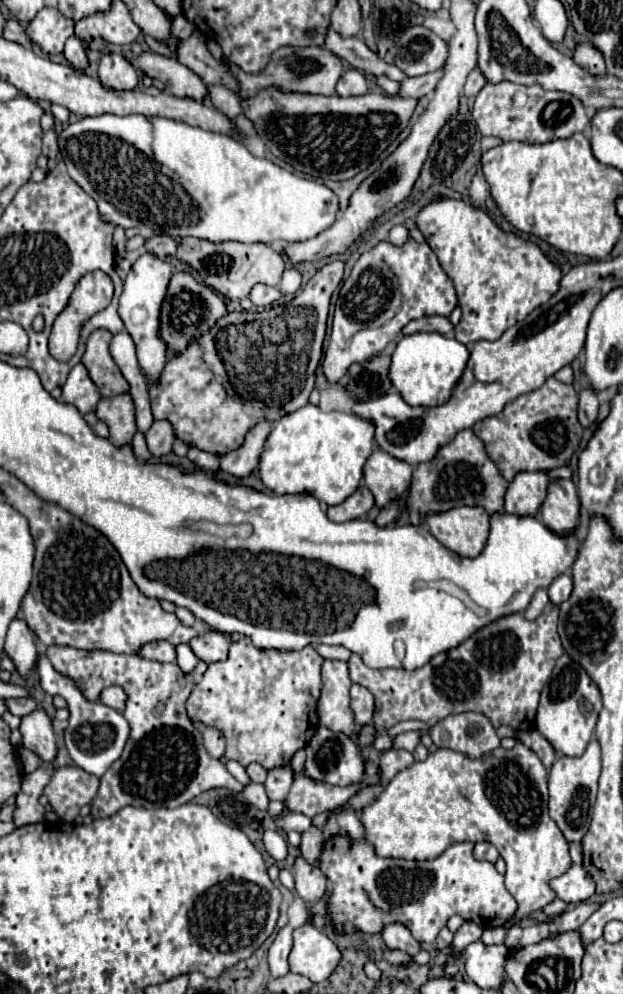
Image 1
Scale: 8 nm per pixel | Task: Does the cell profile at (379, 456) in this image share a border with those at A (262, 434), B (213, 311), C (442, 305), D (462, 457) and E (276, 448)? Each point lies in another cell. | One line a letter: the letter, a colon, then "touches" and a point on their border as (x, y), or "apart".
A: apart
B: apart
C: apart
D: touches (411, 479)
E: touches (366, 462)

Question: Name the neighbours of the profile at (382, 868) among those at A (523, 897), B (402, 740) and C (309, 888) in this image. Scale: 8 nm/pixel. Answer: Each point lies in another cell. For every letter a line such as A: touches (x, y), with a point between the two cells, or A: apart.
A: touches (409, 859)
B: apart
C: touches (326, 877)

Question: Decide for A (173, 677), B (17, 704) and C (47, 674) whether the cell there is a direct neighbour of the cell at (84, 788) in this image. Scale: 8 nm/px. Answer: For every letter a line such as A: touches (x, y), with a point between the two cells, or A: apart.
A: touches (96, 792)
B: apart
C: touches (86, 771)

